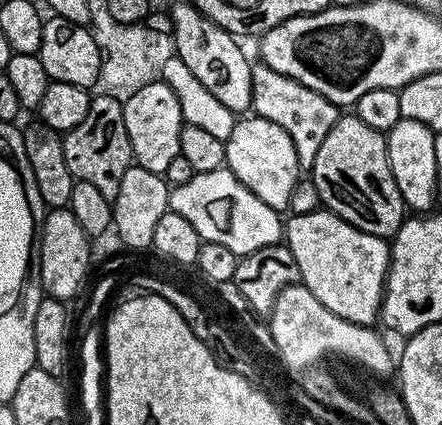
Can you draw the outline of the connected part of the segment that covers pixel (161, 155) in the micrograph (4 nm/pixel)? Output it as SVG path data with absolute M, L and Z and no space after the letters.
M155 81L151 85L143 85L123 103L123 121L127 125L127 137L131 137L131 149L136 166L151 169L151 173L164 175L167 165L181 154L179 137L183 120L179 109L179 97L171 89L171 85Z

